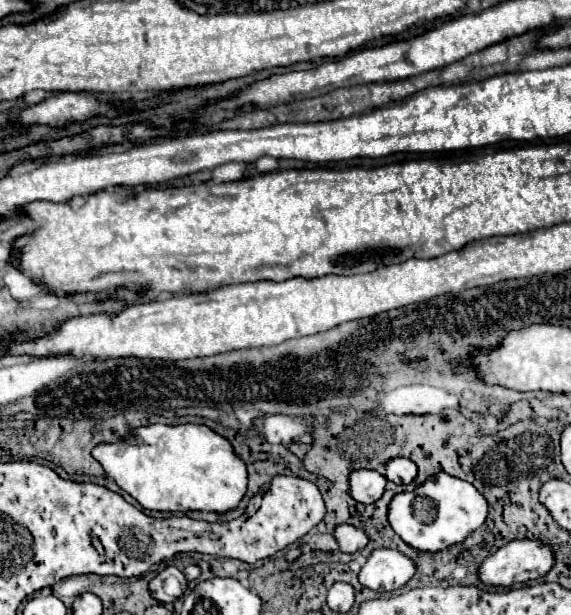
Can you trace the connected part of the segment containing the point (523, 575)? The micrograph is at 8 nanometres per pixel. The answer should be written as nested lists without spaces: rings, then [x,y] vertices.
[[[514,540],[504,548],[494,552],[478,568],[478,576],[492,586],[512,586],[516,582],[532,582],[550,572],[554,564],[554,548],[550,544],[540,544],[540,540]]]

